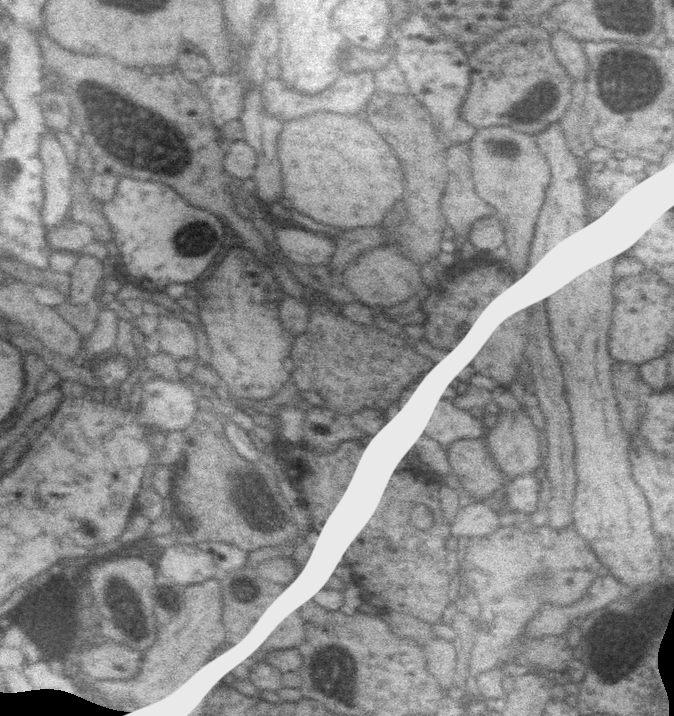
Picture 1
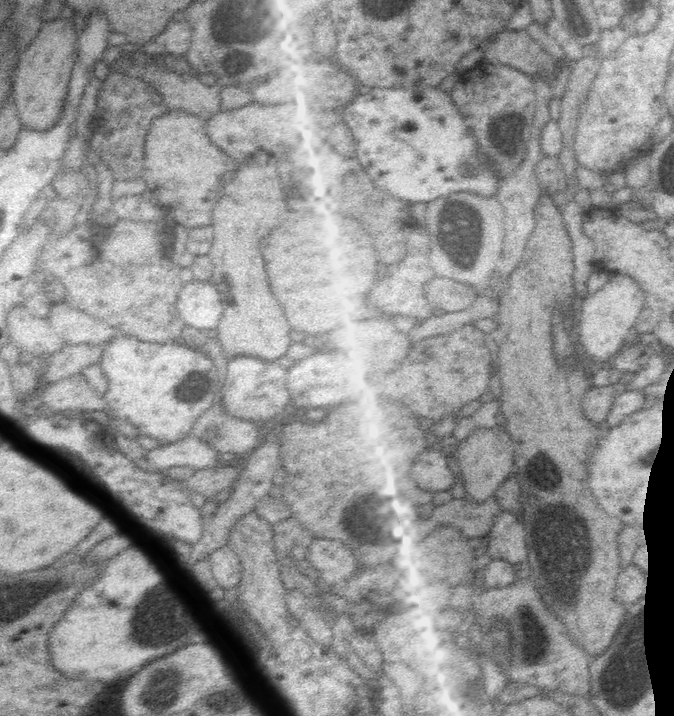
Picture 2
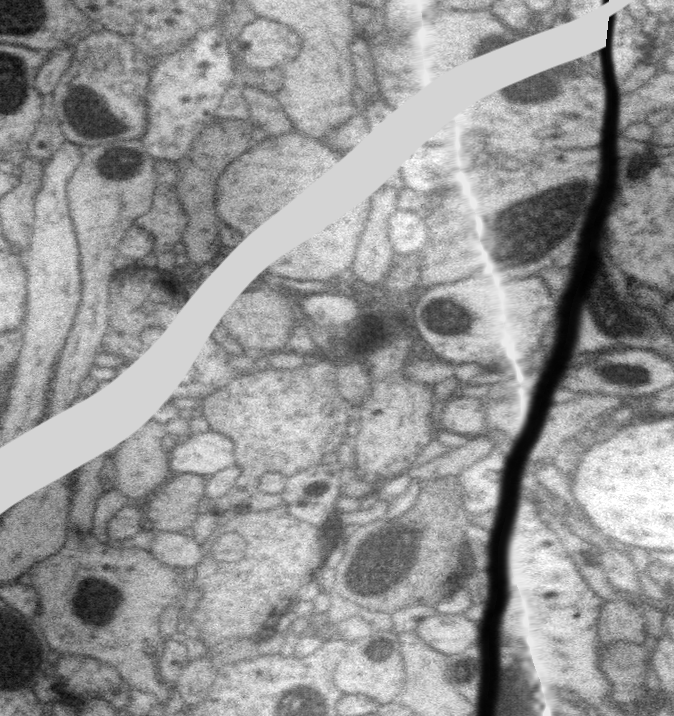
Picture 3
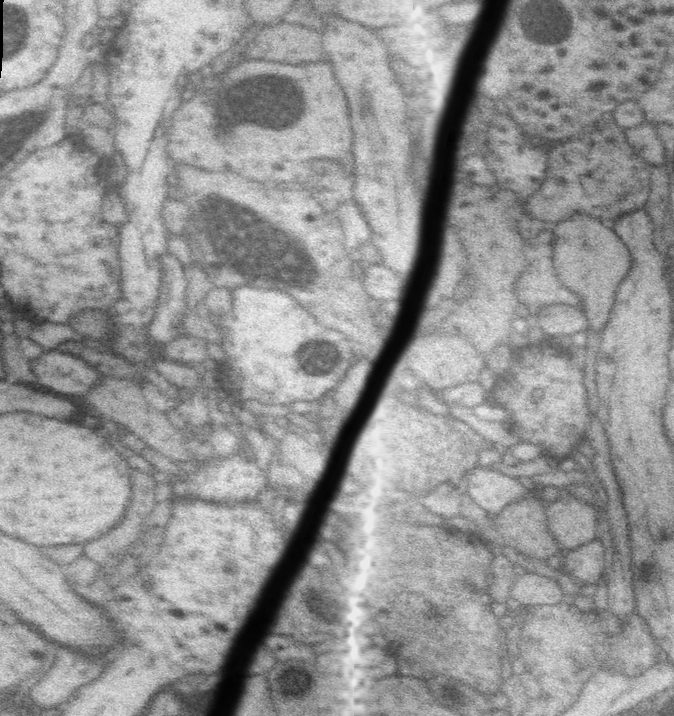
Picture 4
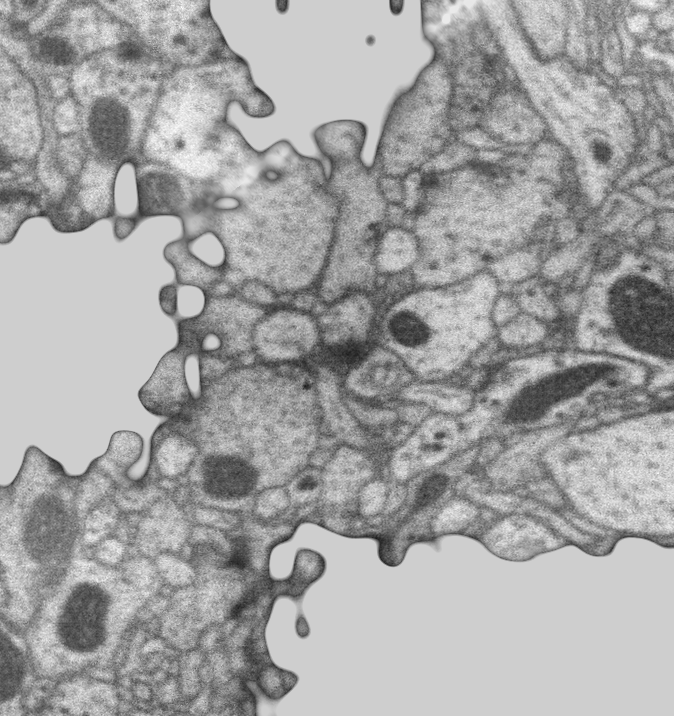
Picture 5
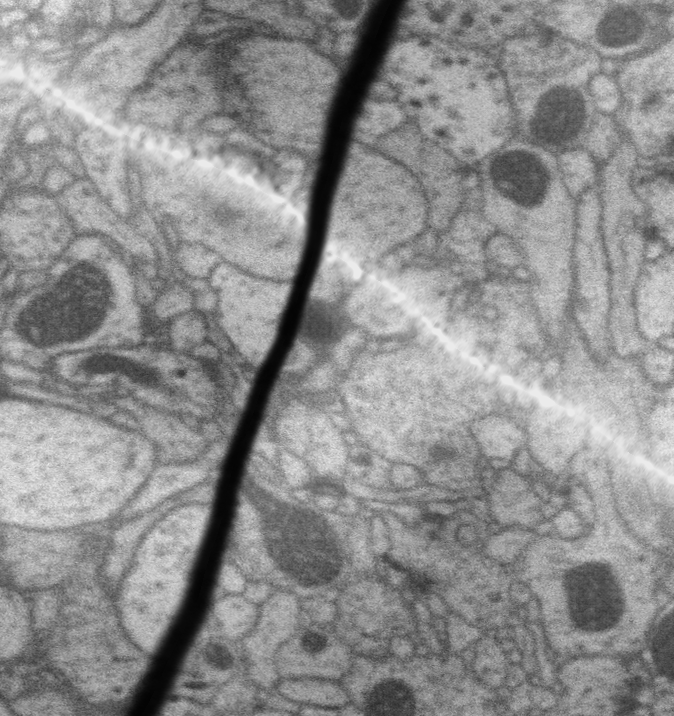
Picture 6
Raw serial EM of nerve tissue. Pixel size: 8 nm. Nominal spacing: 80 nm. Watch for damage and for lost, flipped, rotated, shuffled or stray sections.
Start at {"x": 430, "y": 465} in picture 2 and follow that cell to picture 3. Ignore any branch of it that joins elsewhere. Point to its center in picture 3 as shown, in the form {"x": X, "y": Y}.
{"x": 204, "y": 453}

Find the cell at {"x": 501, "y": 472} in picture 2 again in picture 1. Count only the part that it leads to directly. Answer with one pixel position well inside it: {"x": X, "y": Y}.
{"x": 515, "y": 444}

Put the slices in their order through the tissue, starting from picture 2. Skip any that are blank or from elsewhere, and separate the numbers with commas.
2, 5, 6, 3, 1, 4

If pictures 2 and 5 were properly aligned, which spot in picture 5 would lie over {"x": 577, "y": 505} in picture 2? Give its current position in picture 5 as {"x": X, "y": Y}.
{"x": 29, "y": 493}

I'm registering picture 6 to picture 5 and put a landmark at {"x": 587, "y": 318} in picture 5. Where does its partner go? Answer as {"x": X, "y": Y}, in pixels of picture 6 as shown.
{"x": 129, "y": 311}

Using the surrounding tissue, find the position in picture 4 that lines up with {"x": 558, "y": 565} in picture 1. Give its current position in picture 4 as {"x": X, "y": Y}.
{"x": 622, "y": 640}

